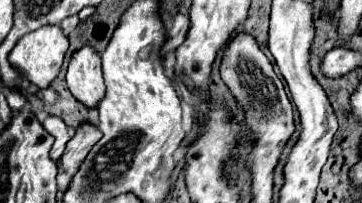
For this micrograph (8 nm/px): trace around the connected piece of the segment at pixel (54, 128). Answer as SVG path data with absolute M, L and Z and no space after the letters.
M48 117L44 123L42 123L48 133L54 137L54 145L52 145L52 151L50 151L50 159L52 161L58 161L64 153L64 147L66 143L70 141L70 135L68 135L68 127L66 123L60 119L60 117Z

